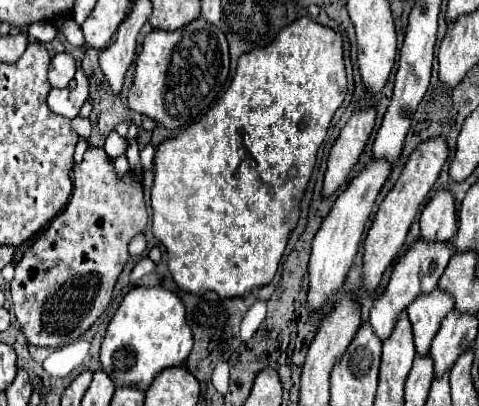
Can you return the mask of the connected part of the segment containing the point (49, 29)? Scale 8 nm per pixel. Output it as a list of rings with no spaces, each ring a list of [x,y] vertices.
[[[32,22],[32,24],[28,24],[28,34],[32,34],[40,42],[47,44],[51,43],[57,36],[57,29],[50,22]]]

